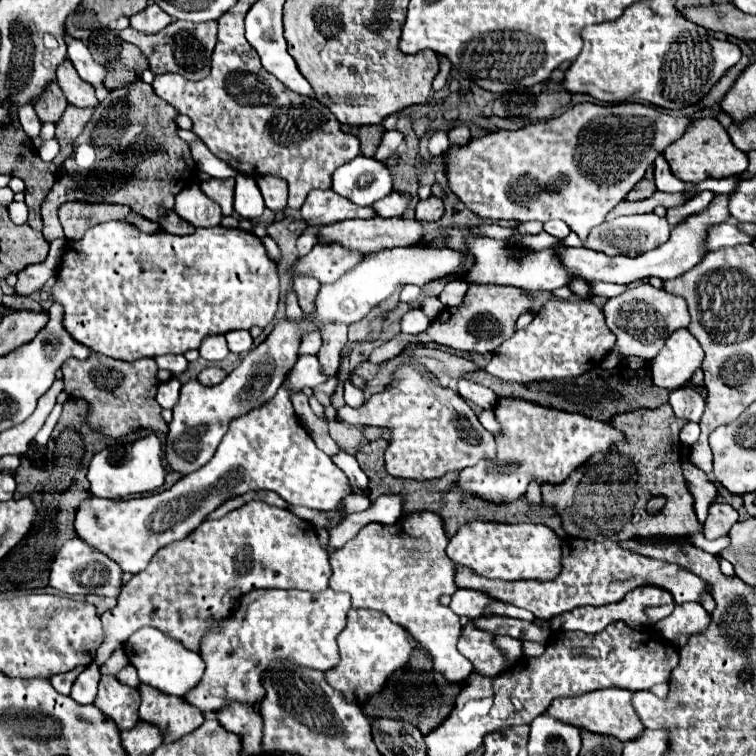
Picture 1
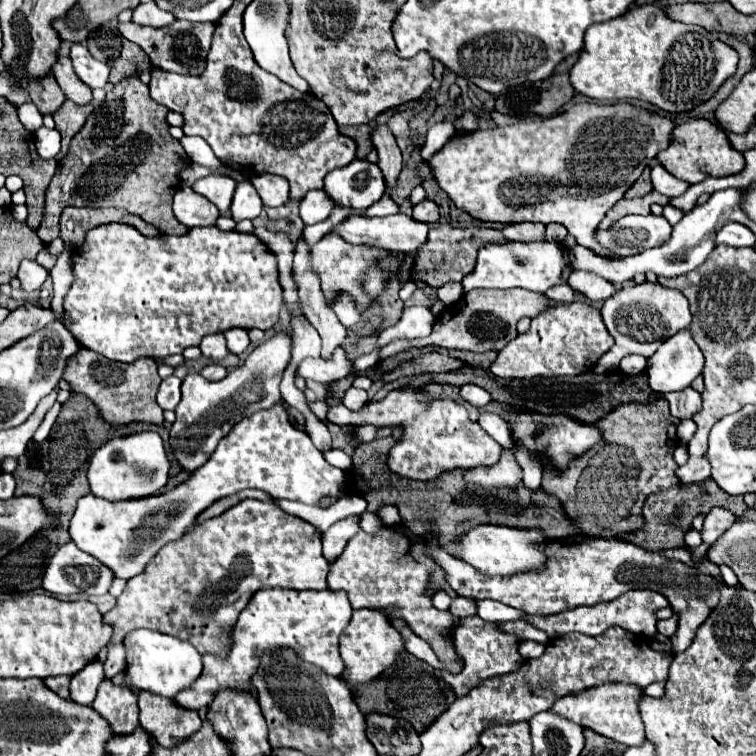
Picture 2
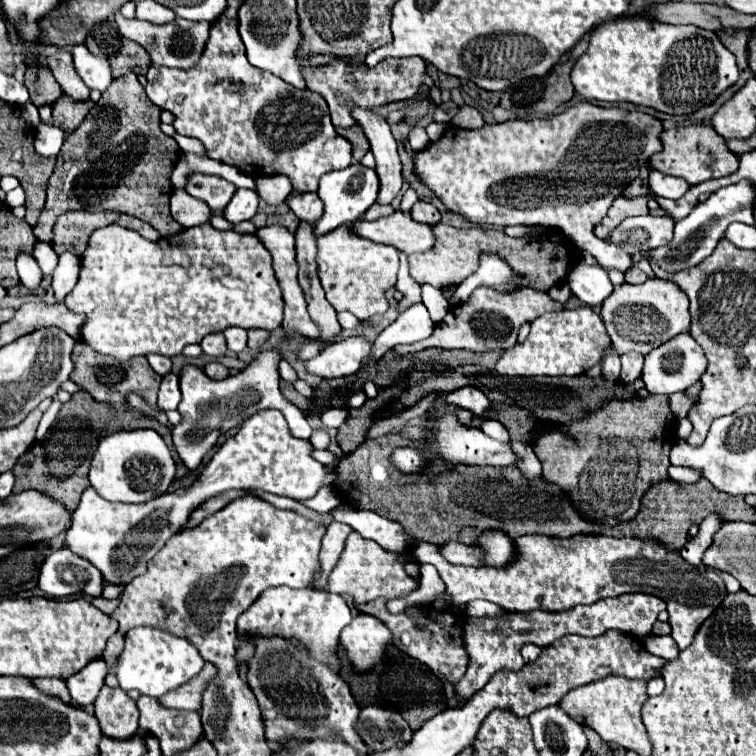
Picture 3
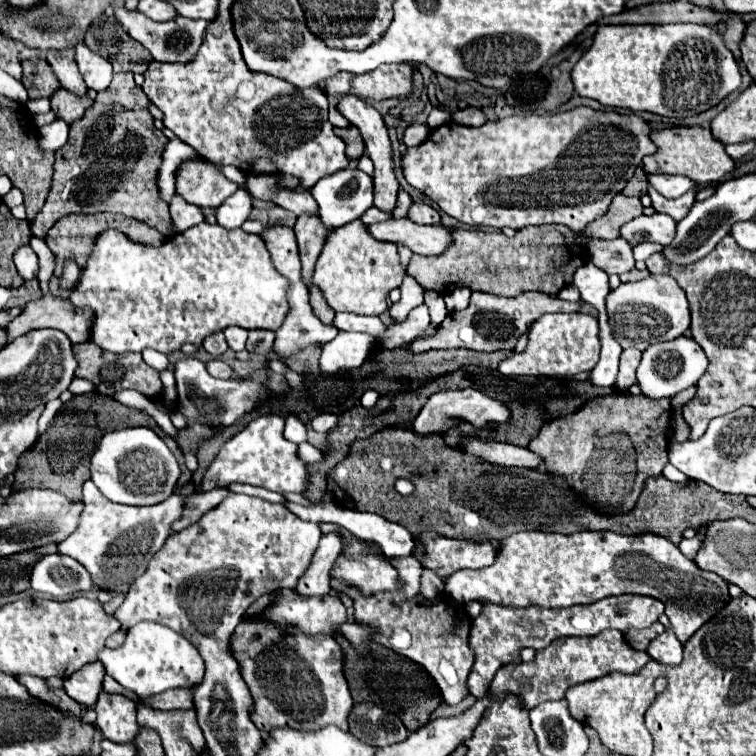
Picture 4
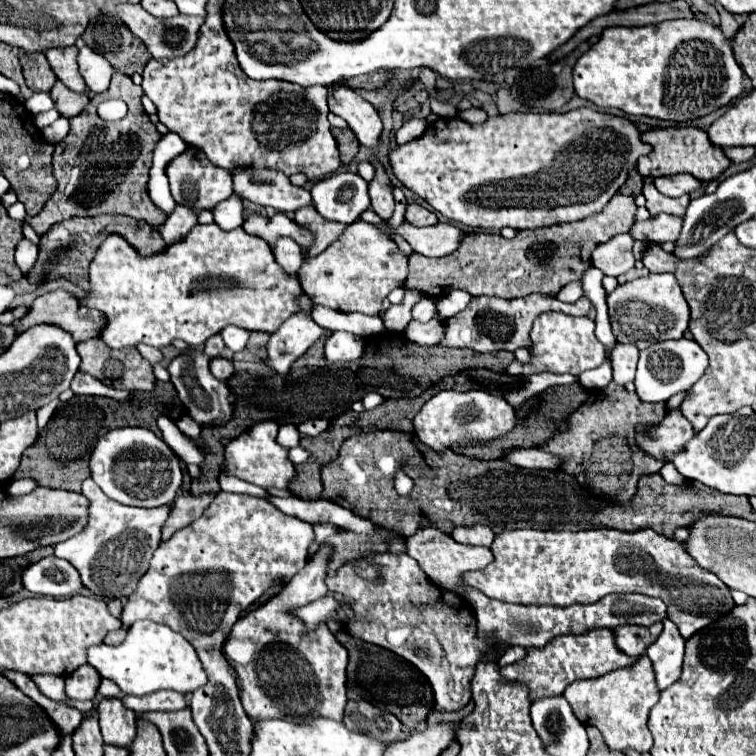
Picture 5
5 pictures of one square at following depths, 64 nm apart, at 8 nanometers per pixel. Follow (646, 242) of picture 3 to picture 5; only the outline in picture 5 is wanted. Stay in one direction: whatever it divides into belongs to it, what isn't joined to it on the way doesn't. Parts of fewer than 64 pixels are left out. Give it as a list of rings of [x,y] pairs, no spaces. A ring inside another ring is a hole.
[[[658,214],[656,218],[648,218],[644,222],[636,222],[630,232],[634,234],[636,240],[642,242],[668,242],[668,240],[678,240],[680,230],[682,230],[682,216],[672,216],[672,214]]]

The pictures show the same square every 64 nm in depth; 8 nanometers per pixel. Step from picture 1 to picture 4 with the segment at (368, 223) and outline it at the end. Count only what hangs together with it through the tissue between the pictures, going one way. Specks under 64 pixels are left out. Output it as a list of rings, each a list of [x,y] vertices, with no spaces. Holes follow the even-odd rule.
[[[408,218],[386,220],[368,226],[370,234],[378,240],[402,242],[412,252],[422,256],[438,256],[452,244],[452,228],[448,226],[420,226],[410,222]]]

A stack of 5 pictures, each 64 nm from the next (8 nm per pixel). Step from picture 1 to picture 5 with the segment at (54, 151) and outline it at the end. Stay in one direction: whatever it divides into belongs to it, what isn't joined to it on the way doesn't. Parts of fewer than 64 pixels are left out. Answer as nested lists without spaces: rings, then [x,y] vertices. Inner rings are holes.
[[[60,118],[56,120],[54,124],[50,124],[46,130],[44,130],[44,138],[50,142],[50,144],[56,144],[60,142],[68,132],[68,120],[66,118]]]

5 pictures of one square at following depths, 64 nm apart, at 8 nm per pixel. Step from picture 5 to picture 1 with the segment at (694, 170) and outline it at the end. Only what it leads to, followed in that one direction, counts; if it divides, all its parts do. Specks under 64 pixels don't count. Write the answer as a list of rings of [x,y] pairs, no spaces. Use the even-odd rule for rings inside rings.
[[[710,116],[696,118],[692,126],[688,126],[688,130],[662,152],[662,156],[670,164],[672,174],[682,182],[690,182],[690,184],[698,184],[704,178],[738,176],[748,168],[748,156],[738,148],[734,148],[724,126]]]

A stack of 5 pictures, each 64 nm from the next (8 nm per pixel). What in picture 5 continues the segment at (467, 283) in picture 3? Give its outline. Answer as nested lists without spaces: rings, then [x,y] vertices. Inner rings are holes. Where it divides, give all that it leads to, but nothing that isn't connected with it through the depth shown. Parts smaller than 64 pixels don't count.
[[[450,290],[444,296],[440,296],[438,304],[436,304],[436,314],[440,318],[440,322],[446,322],[448,318],[456,316],[460,310],[464,310],[470,302],[468,292],[464,290]]]

